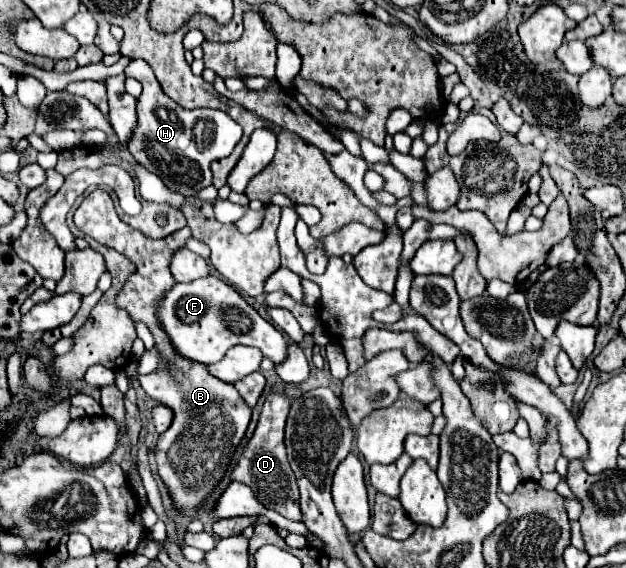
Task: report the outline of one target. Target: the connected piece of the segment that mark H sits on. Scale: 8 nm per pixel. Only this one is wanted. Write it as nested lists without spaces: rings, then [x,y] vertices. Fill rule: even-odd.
[[[134,59],[126,67],[126,75],[142,83],[142,95],[136,105],[136,129],[128,139],[128,151],[150,173],[158,175],[166,187],[184,197],[194,197],[200,189],[212,183],[210,163],[214,159],[228,157],[242,137],[242,127],[228,117],[224,111],[216,109],[184,109],[174,103],[160,87],[150,65],[142,59]]]

